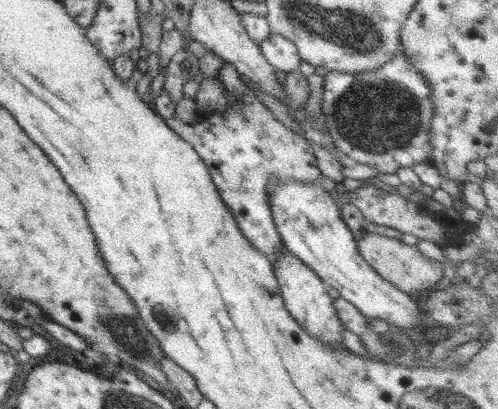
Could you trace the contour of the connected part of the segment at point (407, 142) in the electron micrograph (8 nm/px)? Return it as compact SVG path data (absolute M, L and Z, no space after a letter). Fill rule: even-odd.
M403 47L399 48L392 60L372 72L348 74L328 71L323 78L325 83L321 108L324 130L328 130L334 146L350 158L350 163L367 165L378 170L378 173L393 174L398 168L411 168L412 164L429 162L432 152L430 128L436 108L431 97L432 89L417 65L405 54Z

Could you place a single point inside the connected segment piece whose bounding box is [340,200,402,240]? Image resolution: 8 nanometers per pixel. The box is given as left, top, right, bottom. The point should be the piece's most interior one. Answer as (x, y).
(355, 221)

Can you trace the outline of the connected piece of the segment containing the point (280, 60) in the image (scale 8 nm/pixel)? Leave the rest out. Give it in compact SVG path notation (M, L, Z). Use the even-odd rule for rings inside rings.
M271 33L269 38L259 44L262 54L276 71L290 72L300 66L300 55L296 45L286 37Z

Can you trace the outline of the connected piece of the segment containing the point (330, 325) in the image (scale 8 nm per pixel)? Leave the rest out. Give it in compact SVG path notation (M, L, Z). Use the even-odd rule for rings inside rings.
M282 246L281 252L277 254L277 260L272 262L274 274L280 285L281 295L286 310L301 324L307 333L318 340L329 342L329 344L341 344L344 326L338 318L333 305L333 298L328 293L328 287L320 280L320 277L306 266L297 256Z

